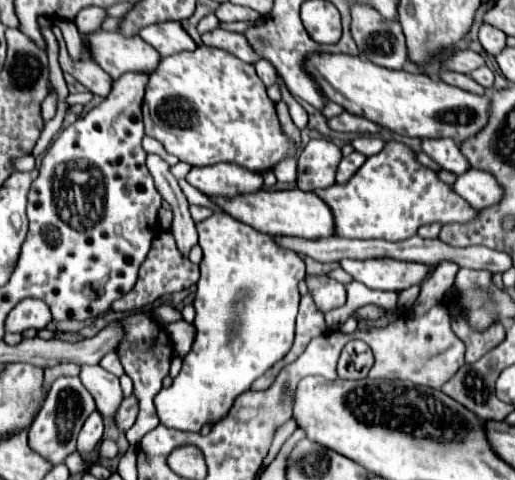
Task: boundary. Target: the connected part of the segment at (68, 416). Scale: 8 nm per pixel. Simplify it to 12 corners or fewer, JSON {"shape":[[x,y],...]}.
{"shape":[[80,378],[54,380],[28,444],[50,464],[76,452],[96,410]]}

